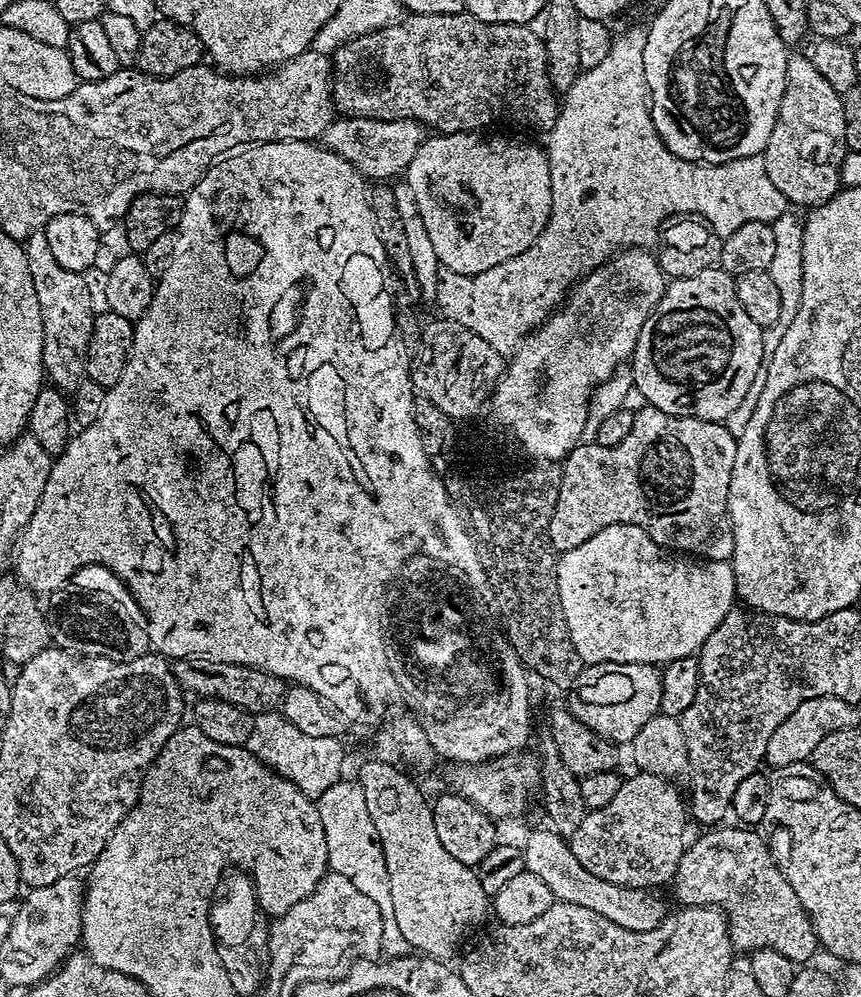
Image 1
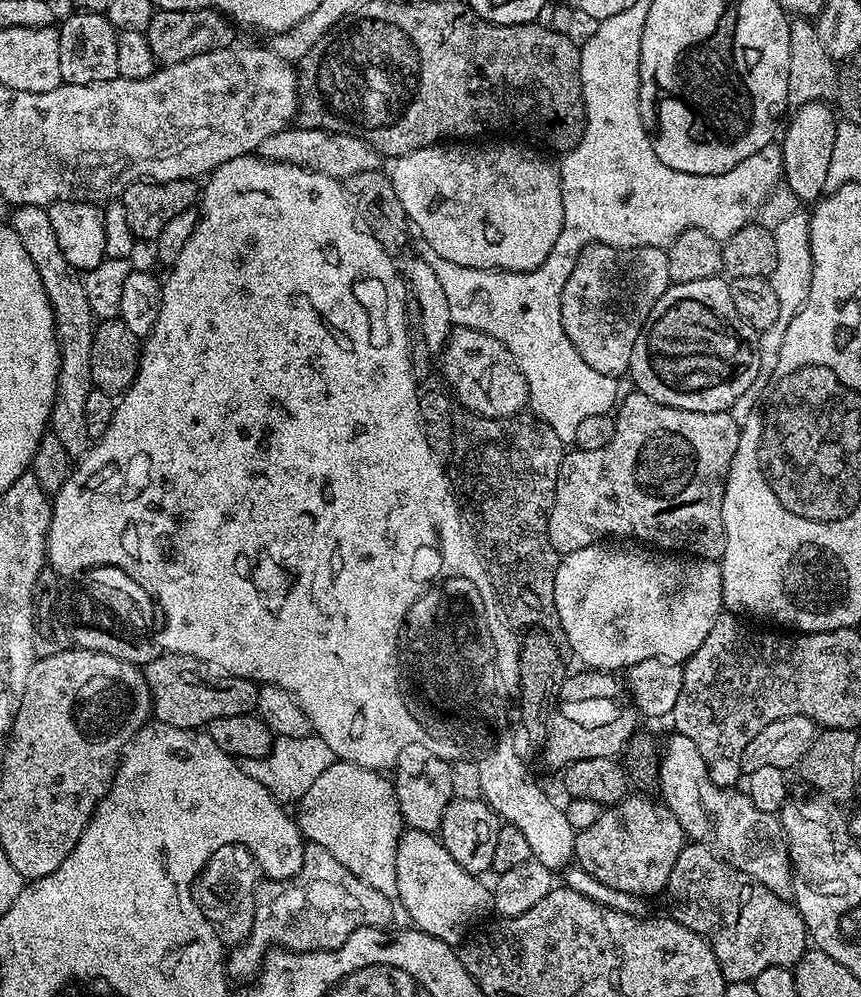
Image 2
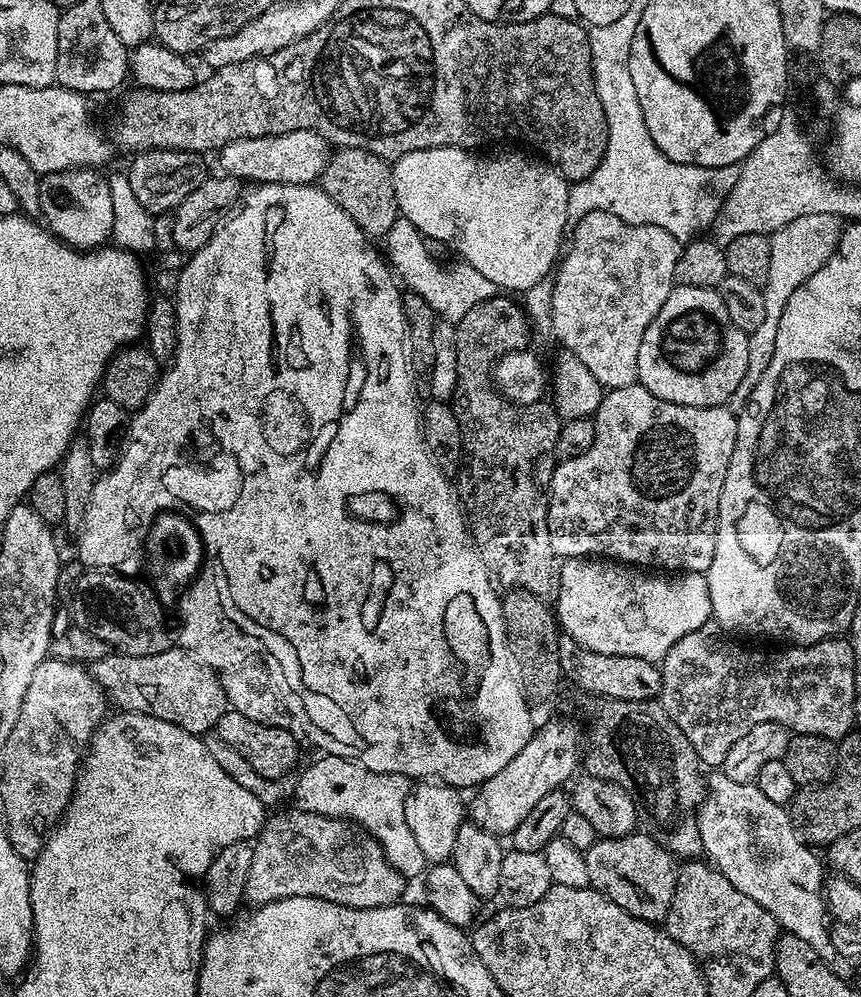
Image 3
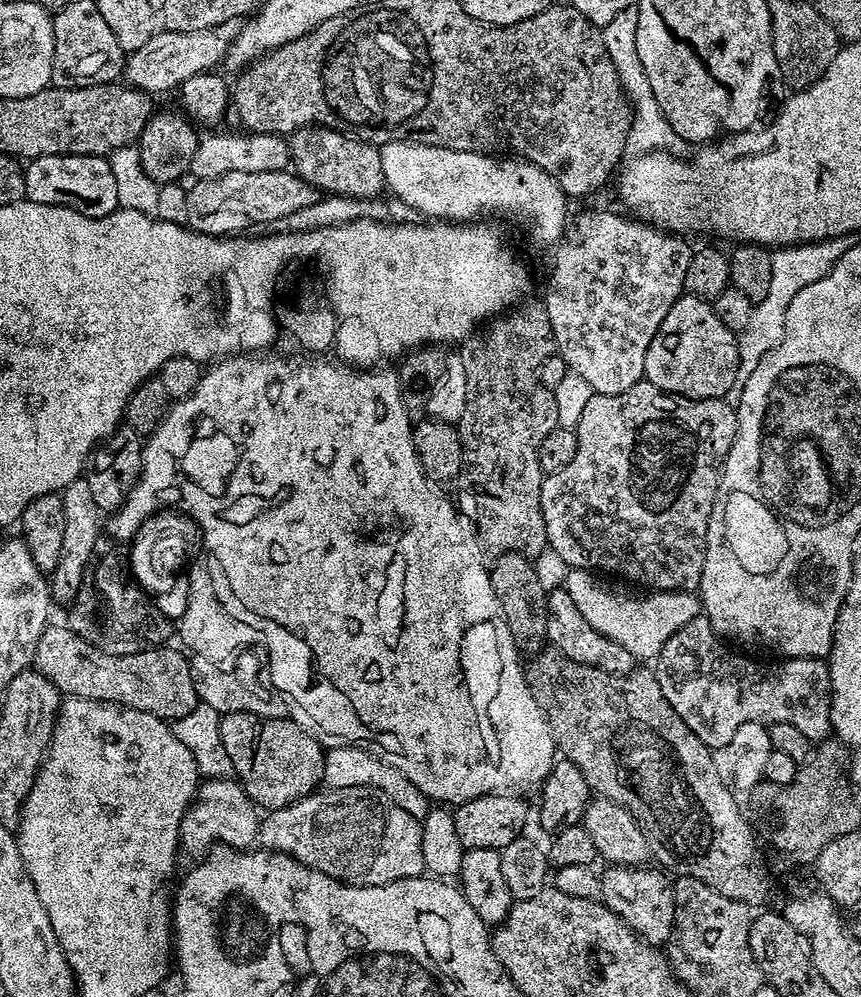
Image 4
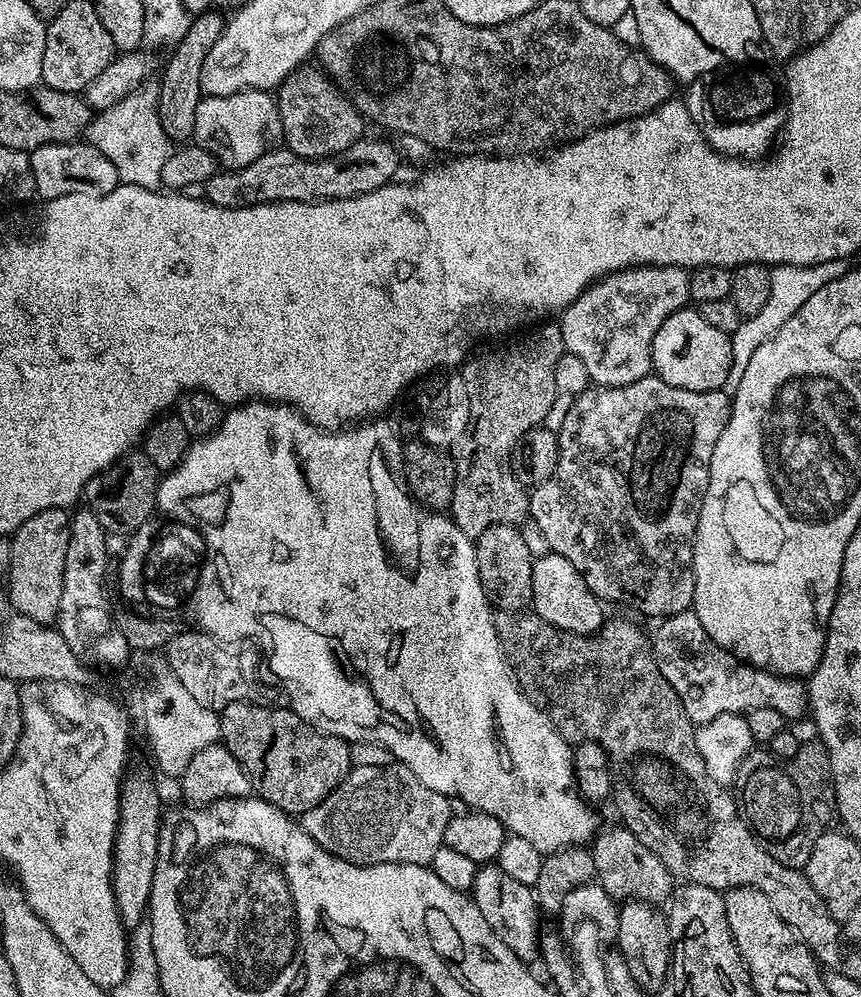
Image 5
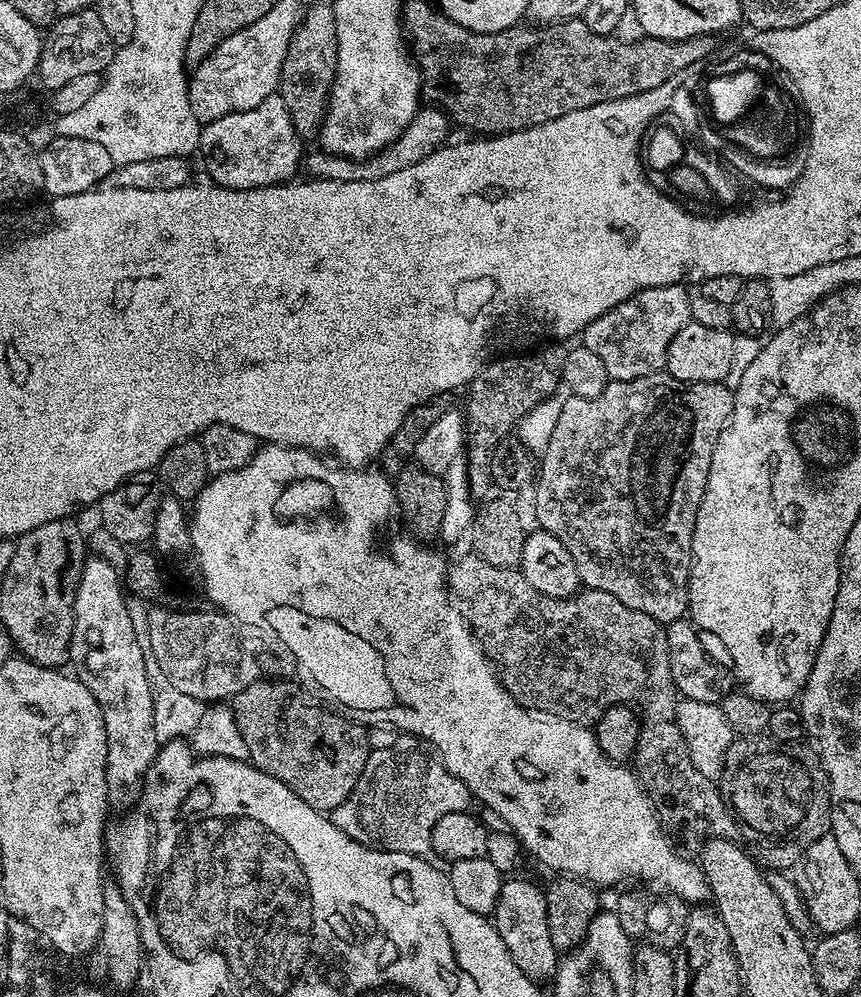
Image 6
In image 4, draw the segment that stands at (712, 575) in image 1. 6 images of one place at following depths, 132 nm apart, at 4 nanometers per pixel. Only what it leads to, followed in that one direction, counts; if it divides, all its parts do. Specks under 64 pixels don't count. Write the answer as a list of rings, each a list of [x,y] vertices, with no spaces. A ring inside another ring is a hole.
[[[585,568],[571,569],[566,587],[582,618],[586,618],[586,622],[590,622],[598,634],[610,638],[610,642],[626,646],[626,650],[630,650],[630,654],[640,662],[651,661],[675,632],[682,630],[686,622],[697,619],[702,612],[702,605],[693,593],[633,590],[623,583],[601,578]]]

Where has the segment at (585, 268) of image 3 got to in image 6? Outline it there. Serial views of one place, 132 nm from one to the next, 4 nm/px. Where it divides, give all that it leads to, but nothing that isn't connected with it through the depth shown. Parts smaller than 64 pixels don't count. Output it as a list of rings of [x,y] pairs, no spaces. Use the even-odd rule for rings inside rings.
[[[671,284],[642,290],[614,306],[614,310],[606,310],[602,318],[594,318],[594,322],[584,328],[583,347],[598,354],[602,366],[606,366],[609,380],[642,378],[661,371],[667,365],[674,334],[678,334],[678,330],[692,319],[690,292],[686,289],[684,284]]]

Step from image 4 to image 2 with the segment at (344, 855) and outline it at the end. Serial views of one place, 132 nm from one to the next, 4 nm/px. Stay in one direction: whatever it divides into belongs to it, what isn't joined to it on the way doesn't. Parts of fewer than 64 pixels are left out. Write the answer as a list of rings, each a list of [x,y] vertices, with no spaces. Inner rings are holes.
[[[311,842],[305,843],[302,866],[289,882],[267,878],[260,881],[253,887],[255,905],[248,942],[231,949],[226,958],[226,971],[235,981],[253,979],[261,971],[264,957],[270,949],[280,947],[289,952],[331,952],[333,948],[340,948],[342,942],[346,942],[346,938],[350,938],[350,934],[358,929],[384,928],[392,920],[393,901],[374,890],[374,886],[366,886],[357,876],[350,874],[350,870],[346,870],[346,866],[342,866],[334,854]]]

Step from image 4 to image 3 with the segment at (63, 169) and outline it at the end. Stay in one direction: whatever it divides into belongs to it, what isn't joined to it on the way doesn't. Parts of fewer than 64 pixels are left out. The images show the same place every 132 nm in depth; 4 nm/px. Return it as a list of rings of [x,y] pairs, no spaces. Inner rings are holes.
[[[94,168],[45,172],[40,176],[40,194],[40,216],[56,239],[81,250],[95,250],[112,240],[114,205],[107,175]]]

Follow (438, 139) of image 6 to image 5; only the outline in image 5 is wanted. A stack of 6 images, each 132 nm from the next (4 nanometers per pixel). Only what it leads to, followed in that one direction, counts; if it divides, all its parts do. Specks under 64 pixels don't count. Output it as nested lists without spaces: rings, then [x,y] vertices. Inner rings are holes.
[[[365,138],[337,156],[325,160],[307,160],[277,146],[262,154],[250,166],[235,170],[218,170],[206,184],[207,200],[223,208],[245,208],[255,204],[274,202],[310,202],[311,200],[341,200],[370,190],[378,190],[389,183],[399,166],[401,157],[384,140]]]

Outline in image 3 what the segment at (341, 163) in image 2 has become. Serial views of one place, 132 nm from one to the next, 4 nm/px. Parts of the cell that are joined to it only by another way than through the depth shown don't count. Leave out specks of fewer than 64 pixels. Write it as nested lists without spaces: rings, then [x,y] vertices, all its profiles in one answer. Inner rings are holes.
[[[294,130],[290,134],[278,134],[266,138],[238,138],[218,149],[221,173],[227,174],[241,182],[256,184],[316,184],[326,170],[330,145],[322,138],[322,134],[310,130]]]

